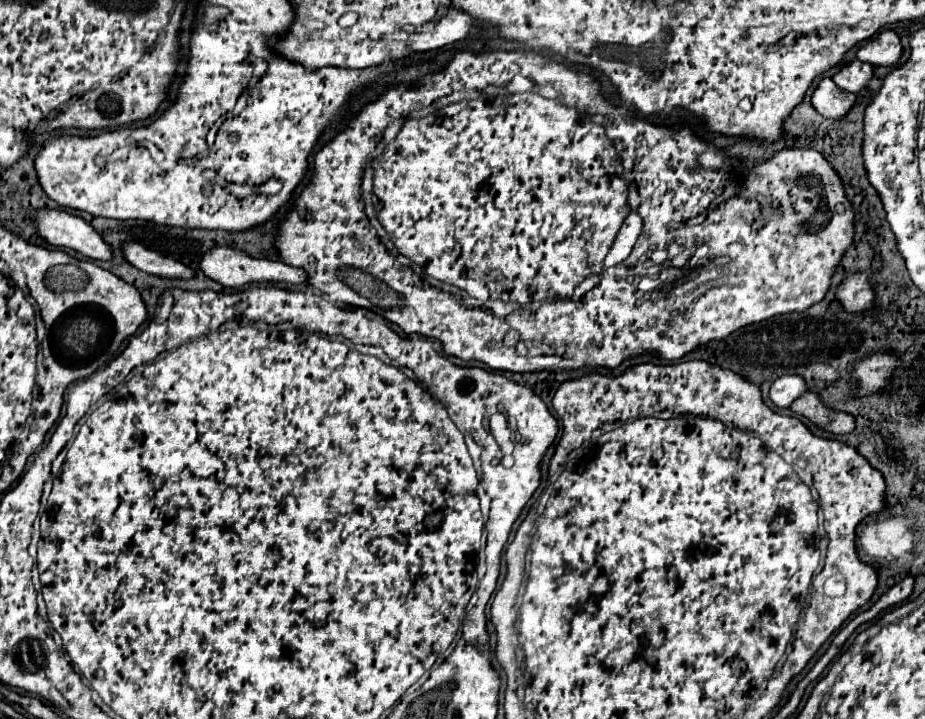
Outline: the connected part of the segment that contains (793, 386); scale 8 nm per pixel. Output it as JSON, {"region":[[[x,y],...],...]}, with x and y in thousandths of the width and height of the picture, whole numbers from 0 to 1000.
{"region":[[[848,520],[835,531],[832,556],[841,567],[852,567],[861,556],[861,551],[869,548],[869,545],[871,545],[871,534],[867,534],[867,526],[856,523],[856,520]]]}

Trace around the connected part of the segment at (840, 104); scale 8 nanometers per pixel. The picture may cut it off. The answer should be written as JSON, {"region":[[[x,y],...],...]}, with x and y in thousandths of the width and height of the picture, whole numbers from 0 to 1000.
{"region":[[[891,106],[884,114],[884,122],[878,128],[878,147],[882,150],[884,159],[893,161],[893,164],[902,164],[908,167],[910,161],[915,161],[915,156],[923,147],[925,134],[921,128],[912,128],[908,125],[899,108]]]}

